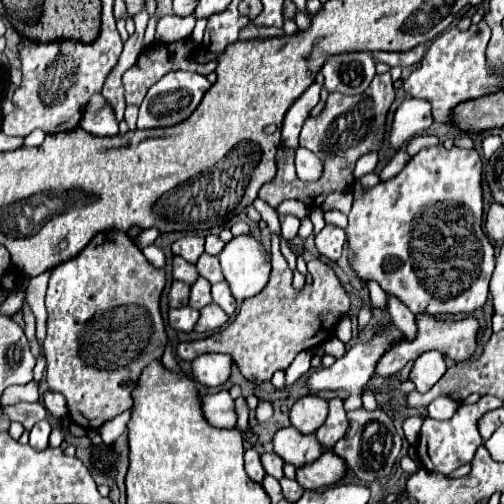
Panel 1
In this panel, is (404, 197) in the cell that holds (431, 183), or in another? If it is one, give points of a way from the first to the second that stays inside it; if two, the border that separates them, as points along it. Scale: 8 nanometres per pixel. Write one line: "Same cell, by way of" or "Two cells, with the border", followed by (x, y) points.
Same cell, by way of (420, 195)

